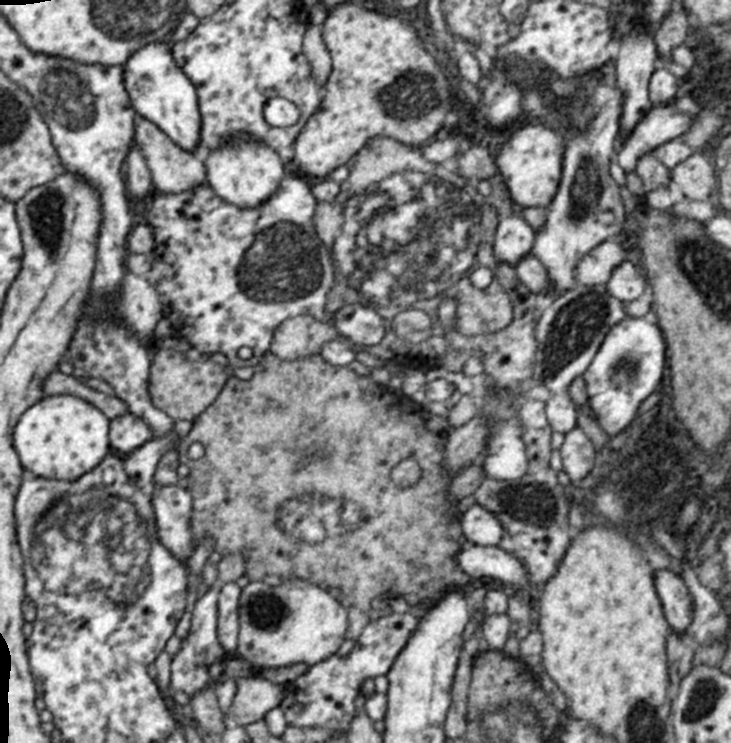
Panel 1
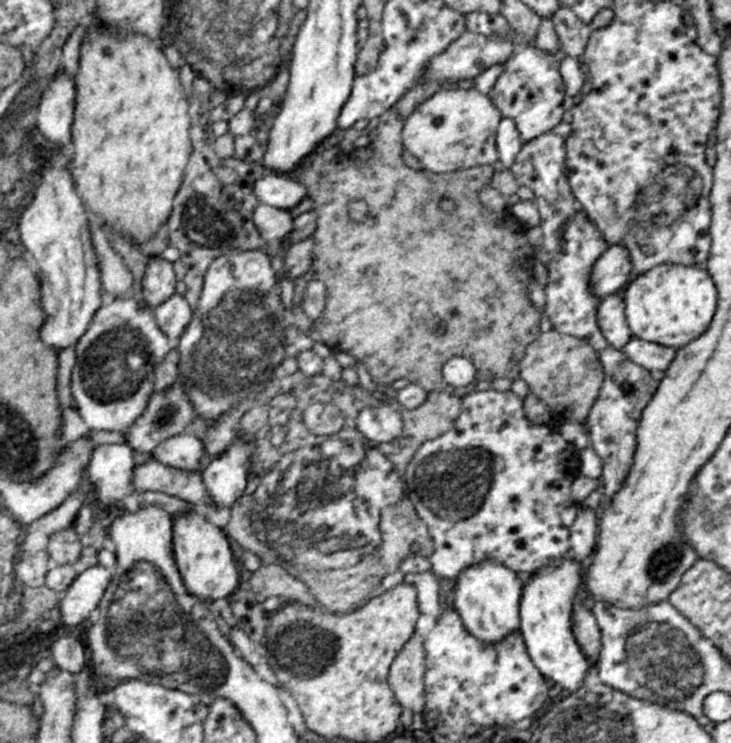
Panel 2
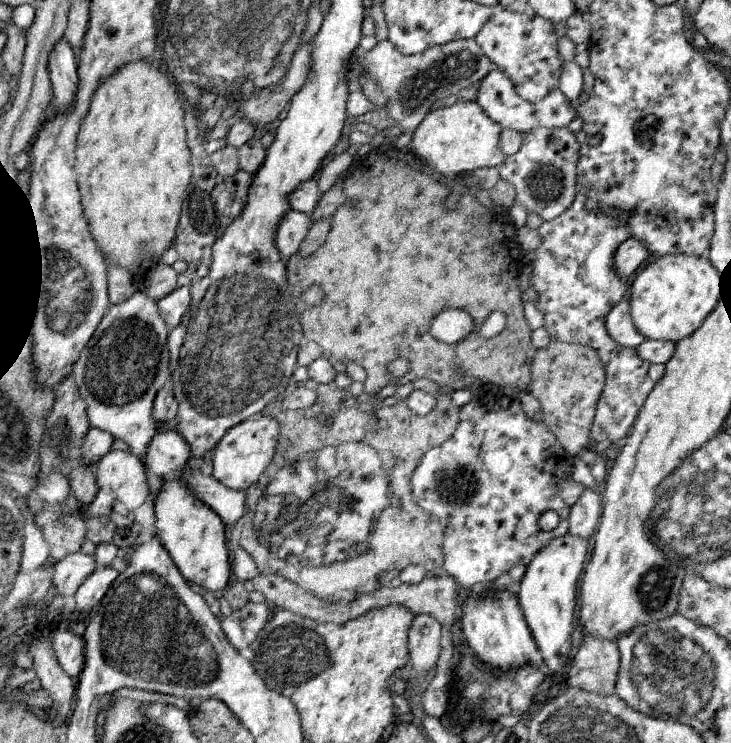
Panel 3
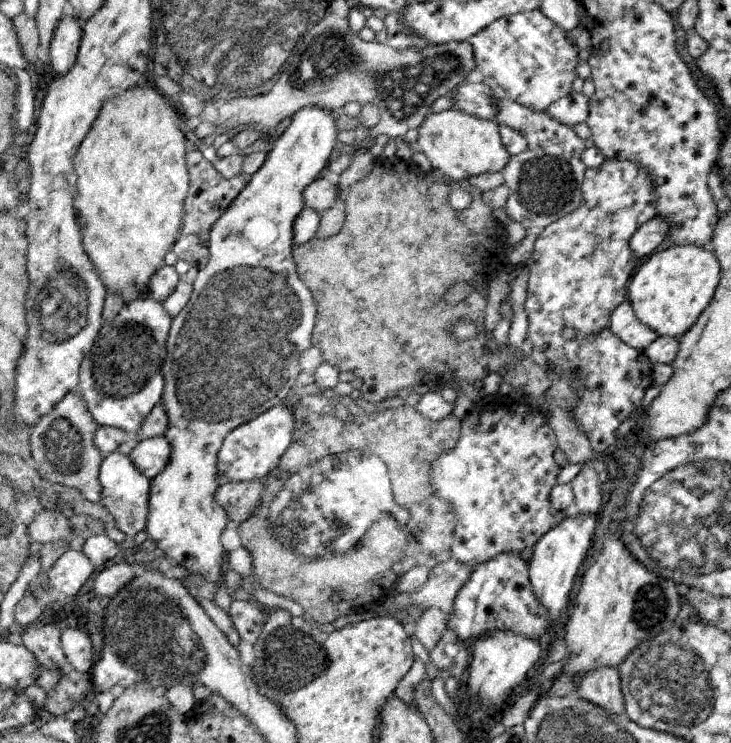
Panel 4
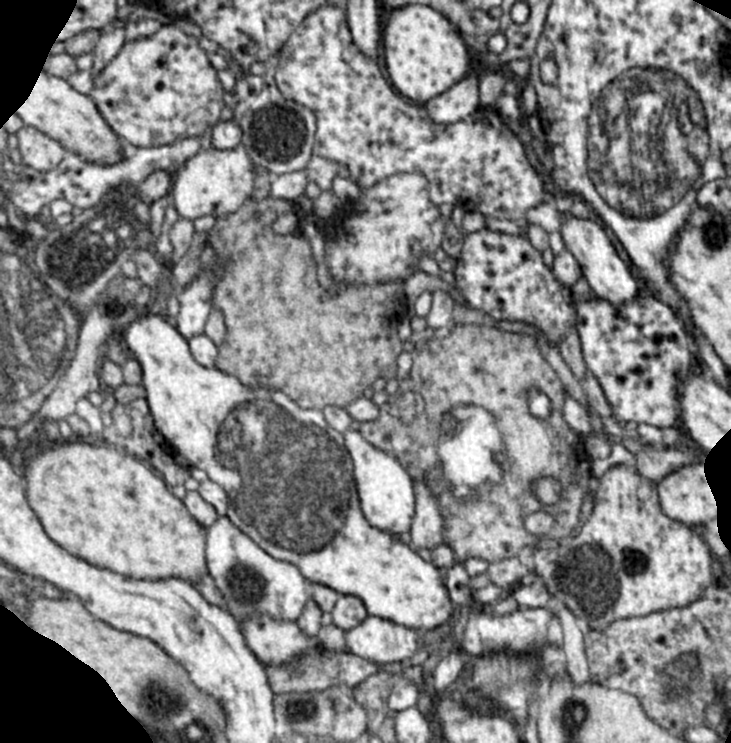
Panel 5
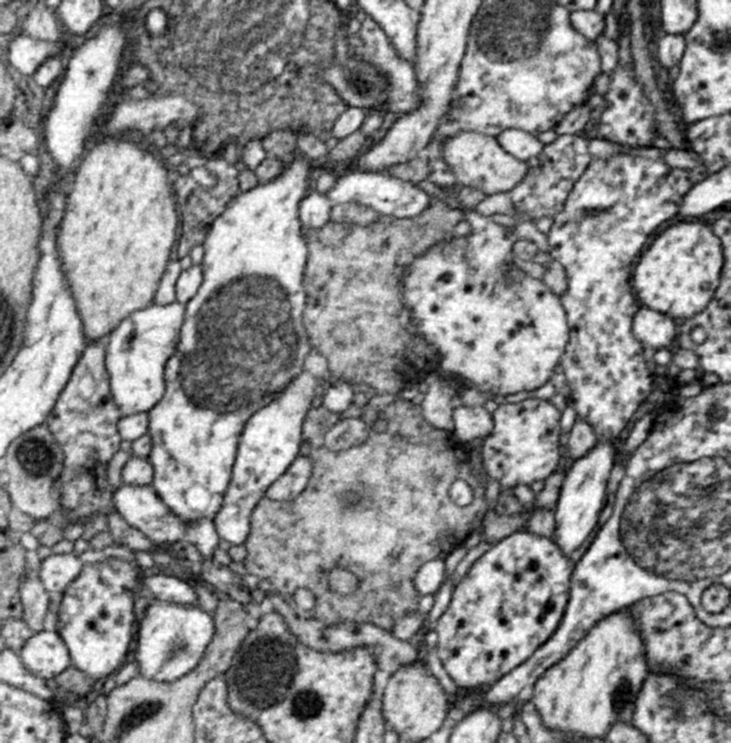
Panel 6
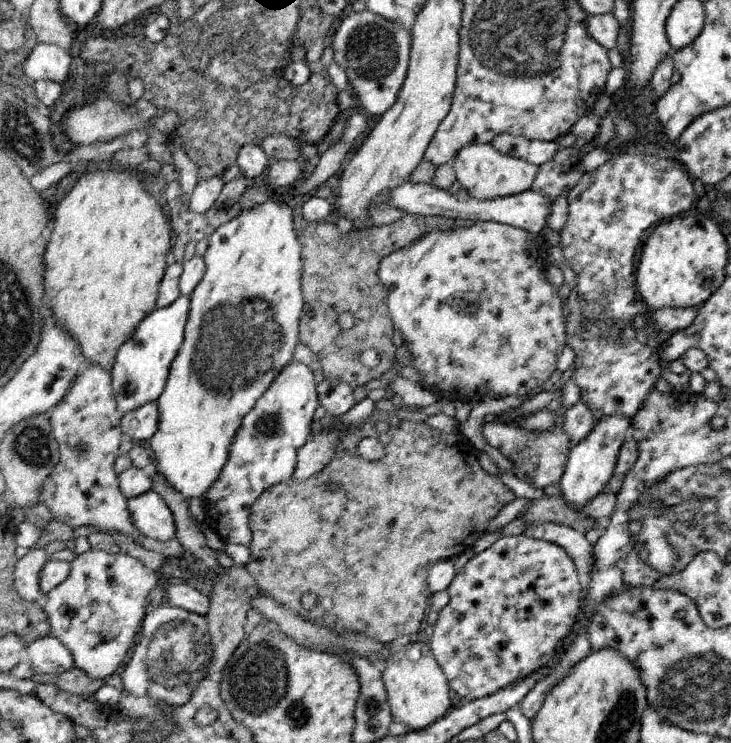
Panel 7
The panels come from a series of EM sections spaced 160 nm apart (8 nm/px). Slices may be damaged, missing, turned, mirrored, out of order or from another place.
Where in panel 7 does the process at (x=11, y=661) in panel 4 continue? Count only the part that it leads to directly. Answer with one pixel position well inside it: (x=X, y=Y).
(x=48, y=655)

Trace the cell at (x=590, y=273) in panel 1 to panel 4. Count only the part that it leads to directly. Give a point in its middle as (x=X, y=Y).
(x=242, y=499)

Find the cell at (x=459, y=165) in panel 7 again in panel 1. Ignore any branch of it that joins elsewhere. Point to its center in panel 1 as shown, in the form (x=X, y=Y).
(x=298, y=620)

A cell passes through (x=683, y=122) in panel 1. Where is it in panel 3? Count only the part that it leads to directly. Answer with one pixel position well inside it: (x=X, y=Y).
(x=95, y=587)

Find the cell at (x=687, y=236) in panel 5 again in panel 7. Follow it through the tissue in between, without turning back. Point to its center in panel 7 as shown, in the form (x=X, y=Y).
(x=592, y=721)

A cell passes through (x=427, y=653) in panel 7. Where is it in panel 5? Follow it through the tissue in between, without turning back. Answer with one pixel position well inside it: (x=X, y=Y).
(x=695, y=493)

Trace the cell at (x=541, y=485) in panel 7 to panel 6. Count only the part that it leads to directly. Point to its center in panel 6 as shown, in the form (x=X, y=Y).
(x=473, y=425)

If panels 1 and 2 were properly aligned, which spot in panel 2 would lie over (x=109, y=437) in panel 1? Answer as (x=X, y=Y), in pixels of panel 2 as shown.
(x=623, y=311)

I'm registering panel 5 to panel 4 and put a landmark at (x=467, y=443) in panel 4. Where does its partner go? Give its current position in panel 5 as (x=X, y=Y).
(x=475, y=312)

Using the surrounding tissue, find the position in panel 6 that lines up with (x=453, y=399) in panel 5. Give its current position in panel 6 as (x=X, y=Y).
(x=380, y=462)

